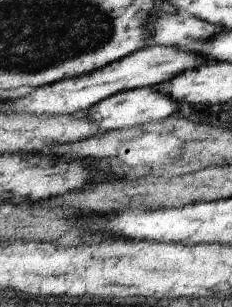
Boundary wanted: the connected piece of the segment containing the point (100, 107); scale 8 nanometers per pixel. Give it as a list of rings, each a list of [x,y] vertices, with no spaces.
[[[141,87],[103,99],[89,112],[105,130],[112,132],[162,121],[179,107],[176,100],[154,87]]]

